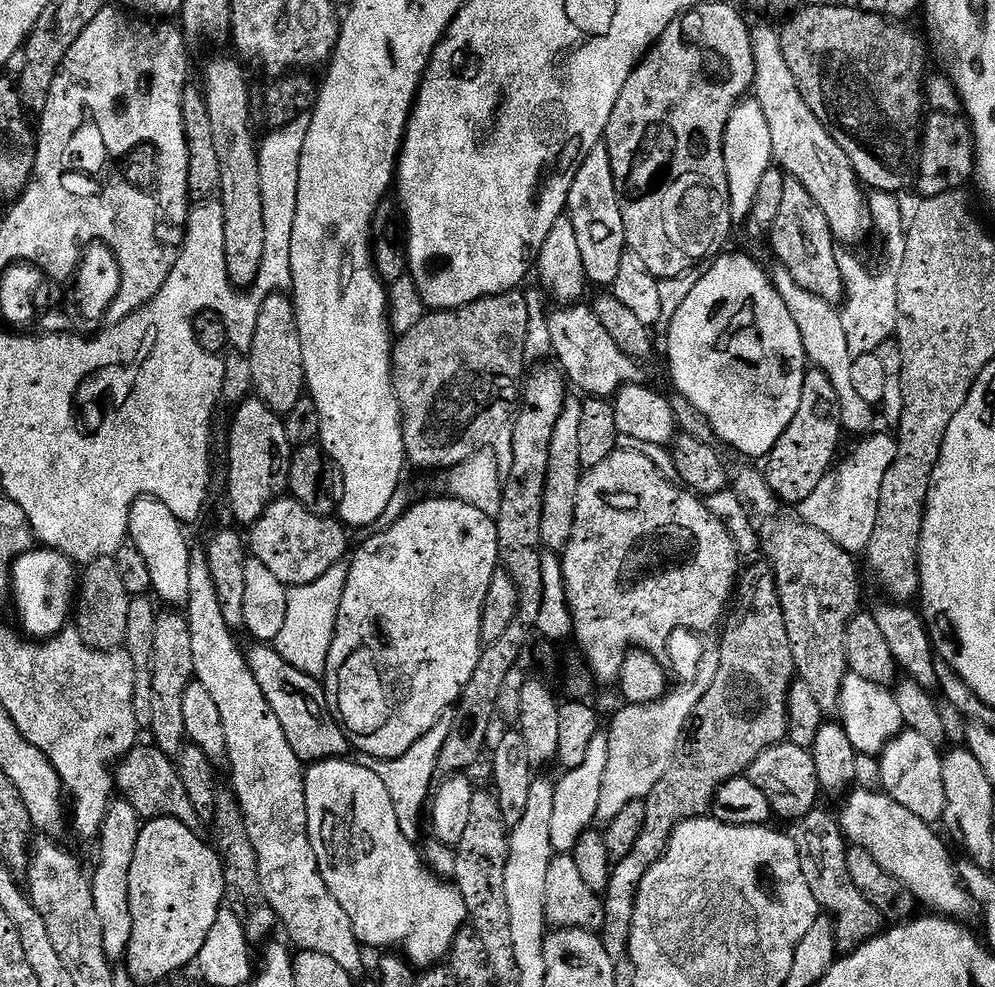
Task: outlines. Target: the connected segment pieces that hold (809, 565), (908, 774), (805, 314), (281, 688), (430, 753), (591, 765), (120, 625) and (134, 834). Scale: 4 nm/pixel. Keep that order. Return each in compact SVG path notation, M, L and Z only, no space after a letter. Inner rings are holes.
M759 467L740 468L737 472L735 469L730 476L730 488L742 503L752 507L754 515L764 519L758 525L759 547L763 559L774 569L796 673L802 683L810 686L821 709L835 709L840 702L842 682L850 672L846 654L848 624L861 611L857 557L844 552L826 534L794 518L779 520L776 511L782 508L781 501L770 490Z
M905 730L878 757L883 791L898 802L898 806L906 806L910 814L918 814L918 818L930 825L942 819L944 811L950 806L944 784L944 756L940 751L930 738Z
M782 266L771 269L770 279L772 285L778 290L782 302L786 302L786 310L790 310L794 317L795 324L798 325L798 334L802 334L802 346L807 363L814 368L821 368L834 382L834 390L838 390L838 402L842 406L842 422L844 432L860 432L868 434L877 427L876 416L873 405L858 398L858 390L854 390L854 382L850 375L850 366L854 359L850 346L846 342L846 330L842 330L842 318L840 317L837 305L826 302L818 298L818 294L810 294L810 290L802 290L798 282L794 282L794 277L790 275L790 270Z
M252 642L249 645L249 648L246 648L246 655L250 670L266 702L270 702L274 714L278 714L278 722L282 722L282 730L286 733L286 742L290 742L290 750L294 750L296 757L301 762L319 762L347 757L350 752L348 733L344 731L339 719L330 711L330 696L325 685L323 688L317 677L302 674L302 670L290 666L290 662L286 662L286 658L282 658L282 654L278 654L271 643Z
M452 710L442 713L438 722L434 722L434 726L430 726L430 730L426 730L426 734L422 734L422 738L418 738L418 742L414 742L414 746L410 746L410 750L406 750L406 754L402 754L394 761L380 762L375 765L374 770L378 774L378 778L382 778L386 790L390 794L390 802L394 802L398 826L407 840L415 841L416 835L420 832L420 823L423 820L425 823L425 808L433 795L434 781L437 779L438 754L450 734L455 717L455 711Z
M601 734L594 738L594 743L591 744L582 766L567 769L563 773L564 777L555 781L554 815L553 821L550 822L550 842L553 853L575 853L578 840L582 838L584 832L589 831L597 823L598 800L602 798L602 782L606 778L608 762L610 762L608 737Z
M115 559L96 560L83 569L78 580L78 599L74 604L74 624L91 648L114 652L127 641L126 626L130 622L132 597L122 583Z
M123 798L113 799L104 824L100 827L100 862L96 866L96 873L91 873L90 879L94 894L94 910L98 910L98 918L102 922L102 946L112 962L125 959L132 937L130 866L134 863L134 849L138 846L141 827L142 821L138 810L134 810L134 806L130 806L130 802Z

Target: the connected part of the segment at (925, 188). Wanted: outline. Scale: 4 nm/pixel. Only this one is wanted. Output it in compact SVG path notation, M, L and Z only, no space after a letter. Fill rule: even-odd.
M932 112L923 121L922 135L920 138L920 159L918 161L918 188L920 196L927 198L955 192L965 187L964 183L971 181L976 174L976 139L972 136L972 125L963 115L951 116L941 112Z

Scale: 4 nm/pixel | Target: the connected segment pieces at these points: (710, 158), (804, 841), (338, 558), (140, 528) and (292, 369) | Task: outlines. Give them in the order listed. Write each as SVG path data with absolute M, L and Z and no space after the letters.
M701 2L696 8L679 16L671 26L666 29L659 40L652 45L650 51L644 55L643 60L636 65L630 74L626 86L622 86L622 94L618 94L618 102L614 106L614 114L610 114L610 122L604 131L602 143L608 147L610 166L614 170L616 192L620 196L620 209L622 210L622 226L624 227L625 245L642 262L646 262L646 270L654 274L659 281L674 278L691 268L700 268L705 262L721 255L725 251L724 243L732 232L734 221L730 210L730 186L726 178L726 158L724 157L724 135L726 122L730 122L730 114L736 105L753 91L756 82L756 63L752 49L752 28L750 24L740 17L740 12L732 4L708 4Z
M817 810L799 821L798 828L804 831L798 836L798 847L804 855L804 874L821 909L834 921L837 945L844 950L855 950L867 940L880 935L886 924L885 917L866 899L864 892L851 878L848 869L850 845L844 839L837 817Z
M281 498L271 504L251 525L246 544L251 555L262 566L274 573L274 578L286 586L297 588L303 584L313 584L326 570L341 563L349 555L348 536L345 525L339 519L312 512L291 498Z
M141 498L134 502L130 510L128 535L131 543L146 558L146 567L150 569L152 592L157 601L165 600L168 606L187 605L190 598L190 558L192 548L184 537L185 525L160 500Z
M277 294L260 304L258 326L254 326L254 342L246 354L248 368L252 371L255 395L270 410L283 414L294 410L295 404L306 394L302 338L298 334L296 305L287 295Z

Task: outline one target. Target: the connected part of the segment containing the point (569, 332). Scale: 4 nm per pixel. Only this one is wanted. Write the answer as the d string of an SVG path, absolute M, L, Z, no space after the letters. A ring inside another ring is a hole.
M560 306L555 309L556 313L553 311L549 315L550 342L552 343L551 355L558 361L559 367L562 369L565 377L573 385L576 383L582 391L588 392L584 394L592 398L615 397L616 393L624 385L637 383L641 379L641 365L629 358L622 350L618 350L618 342L614 342L614 338L610 338L606 326L602 326L602 322L596 317L596 313L591 307L580 307L584 306Z

